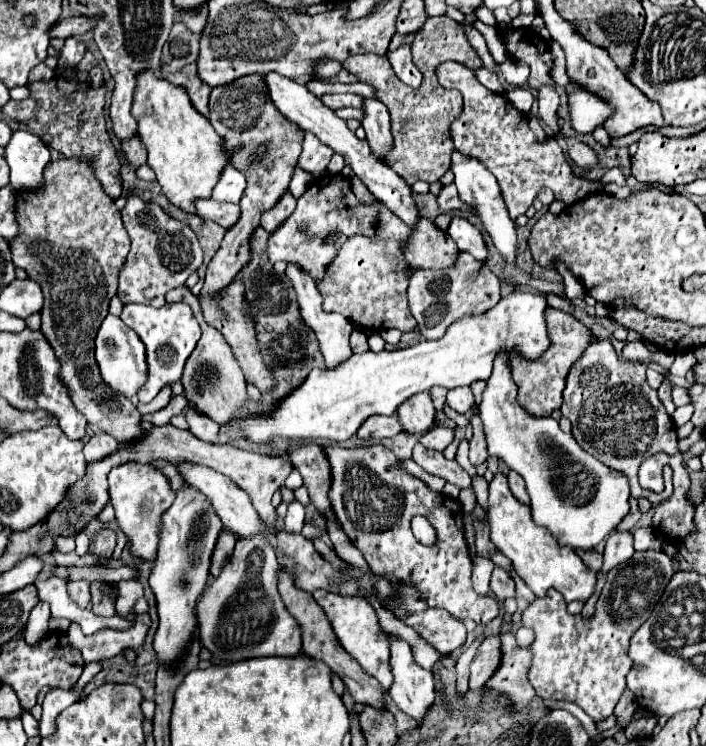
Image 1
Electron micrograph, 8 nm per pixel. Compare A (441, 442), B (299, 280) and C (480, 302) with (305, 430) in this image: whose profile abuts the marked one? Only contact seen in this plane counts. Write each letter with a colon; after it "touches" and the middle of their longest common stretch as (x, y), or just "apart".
A: apart
B: touches (339, 364)
C: touches (461, 318)

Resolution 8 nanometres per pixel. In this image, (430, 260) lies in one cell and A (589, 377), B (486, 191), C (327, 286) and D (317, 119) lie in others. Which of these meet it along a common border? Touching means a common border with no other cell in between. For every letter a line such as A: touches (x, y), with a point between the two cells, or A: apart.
A: apart
B: apart
C: touches (403, 253)
D: touches (416, 222)

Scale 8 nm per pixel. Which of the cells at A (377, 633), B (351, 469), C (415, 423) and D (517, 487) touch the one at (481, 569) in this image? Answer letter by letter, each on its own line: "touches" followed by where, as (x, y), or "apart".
A: apart
B: touches (471, 579)
C: apart
D: apart

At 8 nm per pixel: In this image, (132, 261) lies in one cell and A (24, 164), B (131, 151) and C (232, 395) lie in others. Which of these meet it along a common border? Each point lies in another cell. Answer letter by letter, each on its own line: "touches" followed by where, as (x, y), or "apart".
A: apart
B: apart
C: touches (172, 289)

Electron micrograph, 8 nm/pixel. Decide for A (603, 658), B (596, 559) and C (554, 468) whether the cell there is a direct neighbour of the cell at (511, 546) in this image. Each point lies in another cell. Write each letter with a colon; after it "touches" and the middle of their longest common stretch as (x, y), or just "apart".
A: touches (556, 591)
B: touches (583, 561)
C: touches (548, 530)

